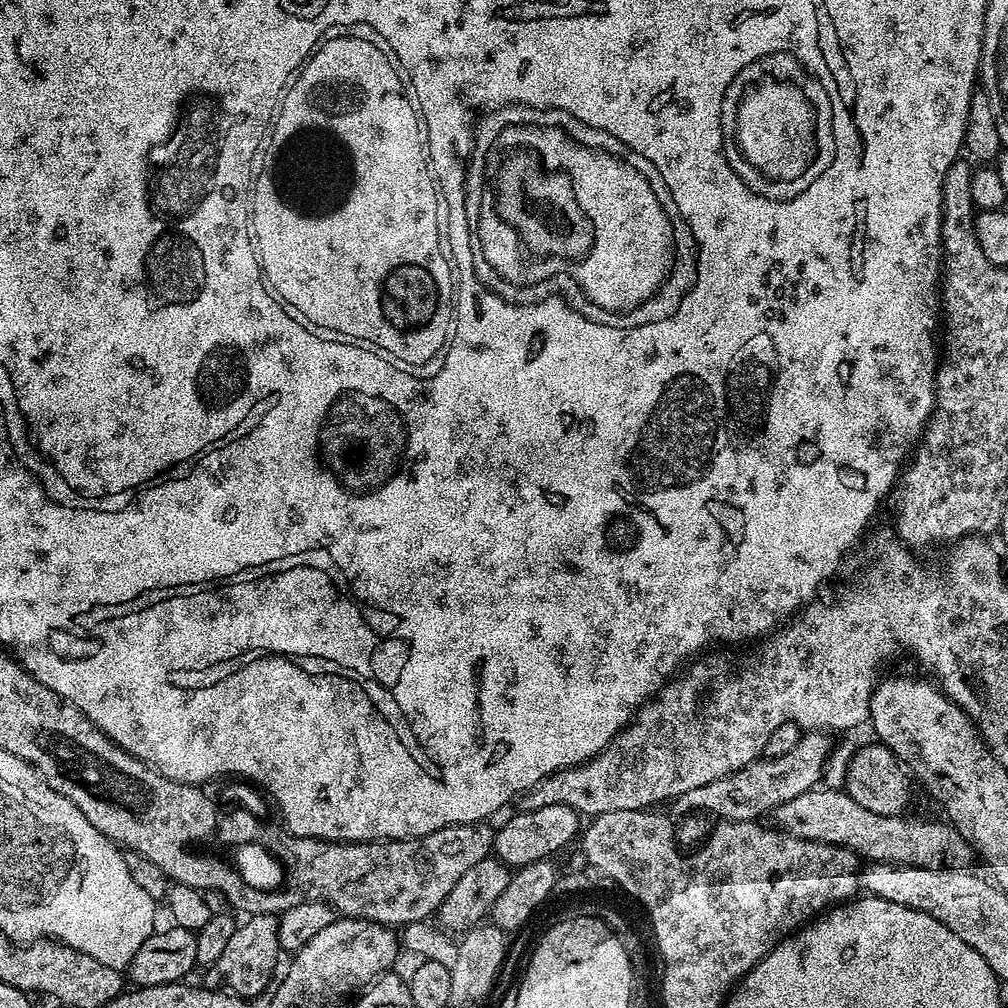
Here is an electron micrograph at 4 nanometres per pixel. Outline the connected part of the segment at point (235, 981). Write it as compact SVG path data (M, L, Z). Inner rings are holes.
M258 914L248 916L245 921L245 924L244 921L237 923L230 943L222 949L221 956L213 964L207 965L205 972L208 973L205 974L203 983L217 992L226 992L241 998L263 997L273 983L276 959L282 956L278 942L278 919L273 914Z

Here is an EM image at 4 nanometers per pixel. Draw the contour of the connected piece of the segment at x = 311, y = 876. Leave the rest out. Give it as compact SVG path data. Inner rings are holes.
M487 823L455 824L419 840L366 840L363 844L346 844L343 840L324 840L324 864L308 864L308 872L298 874L295 883L310 900L322 900L336 909L341 917L369 920L375 924L405 926L420 924L427 916L435 917L442 902L454 890L458 878L475 866L489 859L492 852L493 829Z

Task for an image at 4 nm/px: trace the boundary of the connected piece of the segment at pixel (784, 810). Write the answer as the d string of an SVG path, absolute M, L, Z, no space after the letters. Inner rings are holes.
M817 786L798 795L774 811L775 827L803 840L837 844L868 862L909 864L915 868L964 866L974 849L951 824L940 820L908 820L907 815L873 814L838 788Z

